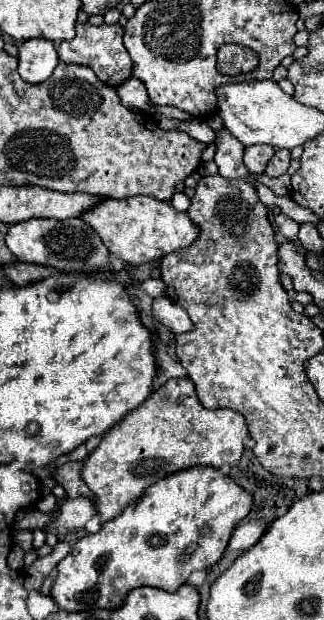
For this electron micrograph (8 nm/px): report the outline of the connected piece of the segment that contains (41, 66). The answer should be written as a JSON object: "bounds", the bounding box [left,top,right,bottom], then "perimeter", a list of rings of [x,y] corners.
{"bounds":[18,39,58,83],"perimeter":[[[30,39],[20,45],[18,73],[28,83],[46,81],[58,65],[58,53],[48,39]]]}

